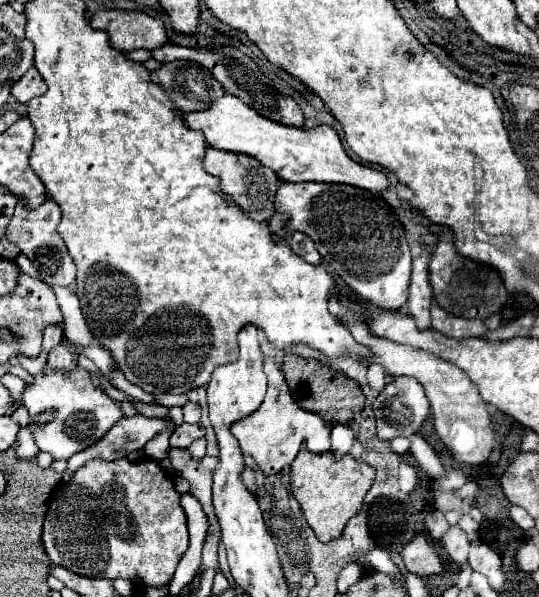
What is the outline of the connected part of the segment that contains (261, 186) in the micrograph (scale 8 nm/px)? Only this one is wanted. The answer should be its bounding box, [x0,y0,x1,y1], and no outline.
[203,148,281,222]

